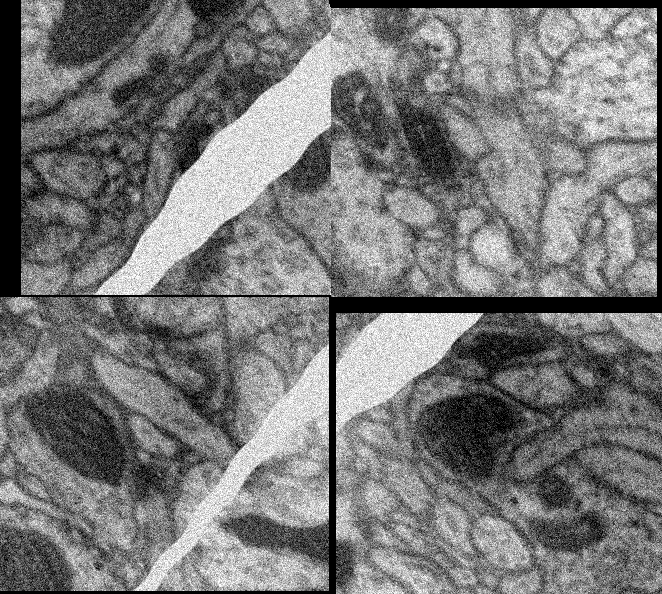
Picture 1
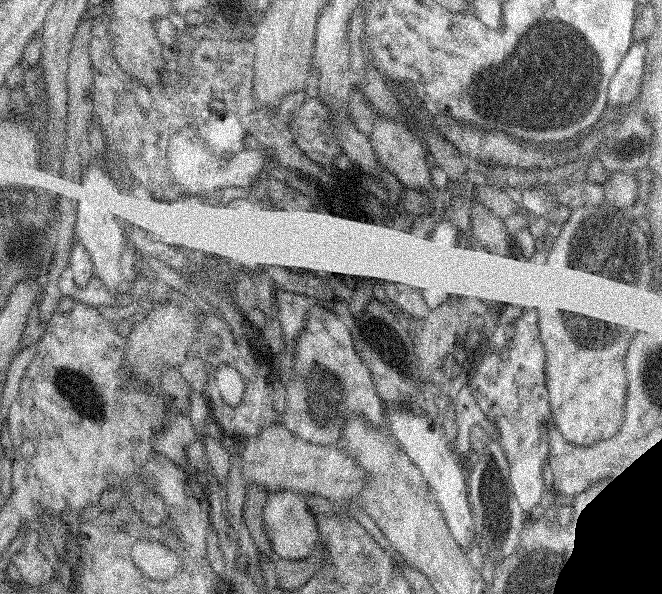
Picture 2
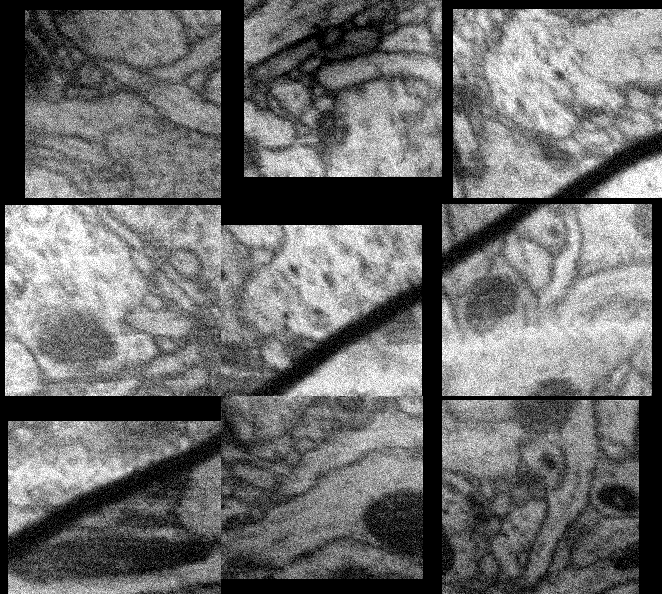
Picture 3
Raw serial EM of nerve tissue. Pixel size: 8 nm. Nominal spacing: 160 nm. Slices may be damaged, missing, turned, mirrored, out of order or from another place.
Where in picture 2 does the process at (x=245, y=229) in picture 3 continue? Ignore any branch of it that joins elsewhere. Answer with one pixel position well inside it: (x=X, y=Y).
(x=396, y=148)

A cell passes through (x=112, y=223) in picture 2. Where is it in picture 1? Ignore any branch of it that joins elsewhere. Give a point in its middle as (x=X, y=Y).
(x=168, y=408)

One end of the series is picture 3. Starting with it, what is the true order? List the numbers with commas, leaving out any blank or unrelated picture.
3, 1, 2

